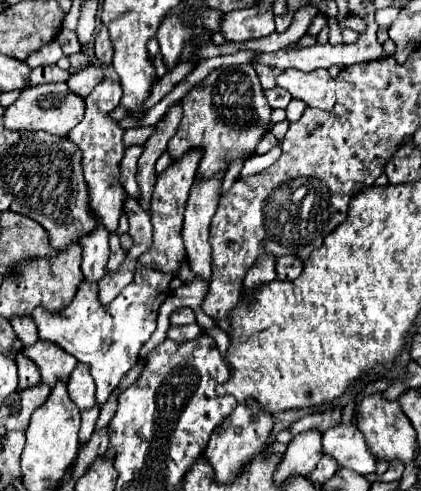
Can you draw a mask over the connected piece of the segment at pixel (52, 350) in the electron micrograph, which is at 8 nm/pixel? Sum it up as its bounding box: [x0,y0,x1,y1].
[23,340,77,386]

